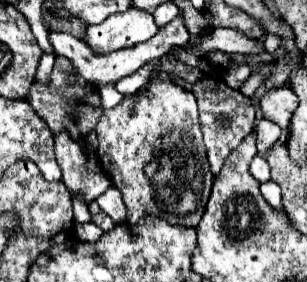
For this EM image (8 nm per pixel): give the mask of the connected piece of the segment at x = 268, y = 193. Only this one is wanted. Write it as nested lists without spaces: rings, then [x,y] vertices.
[[[266,182],[262,184],[262,196],[266,198],[266,202],[274,208],[274,210],[282,210],[282,200],[280,200],[280,186],[276,186],[276,182]]]

